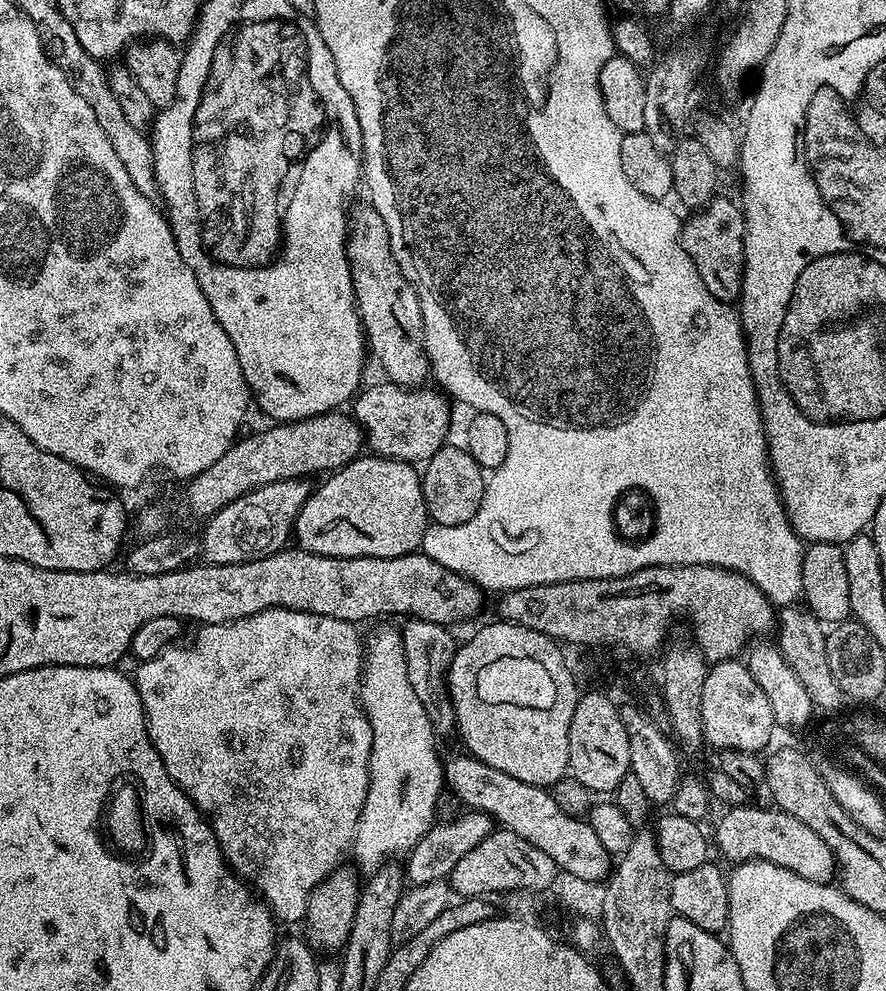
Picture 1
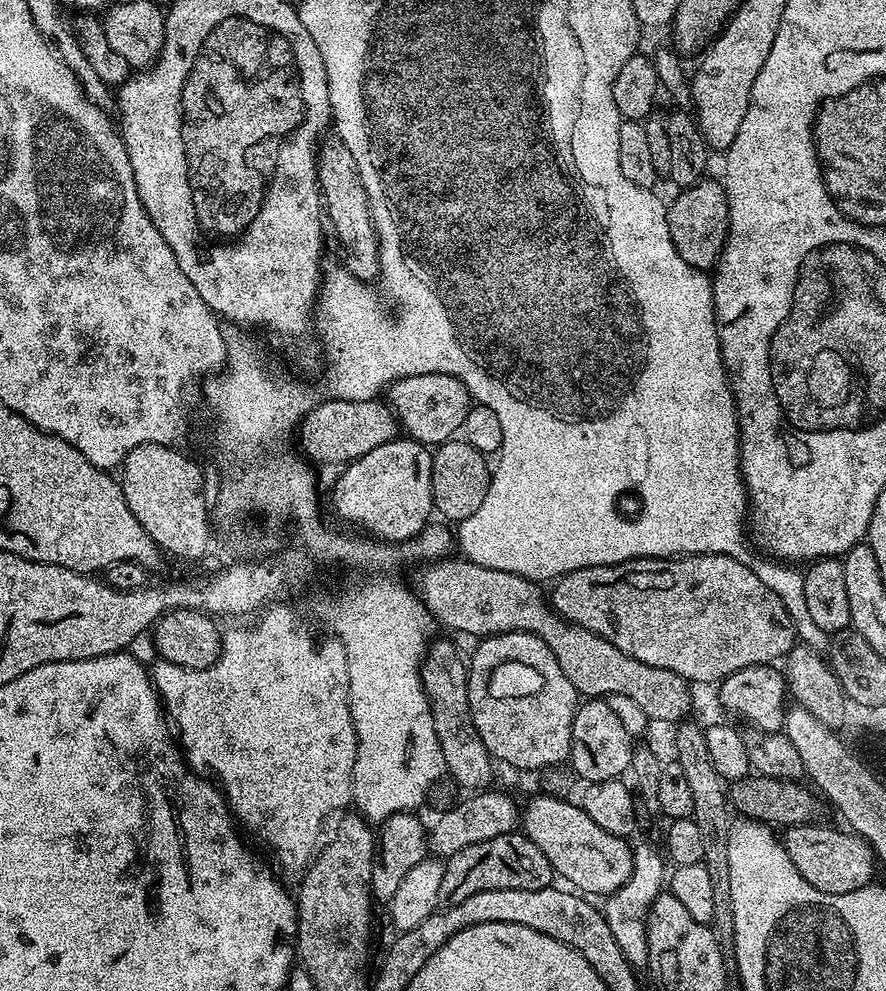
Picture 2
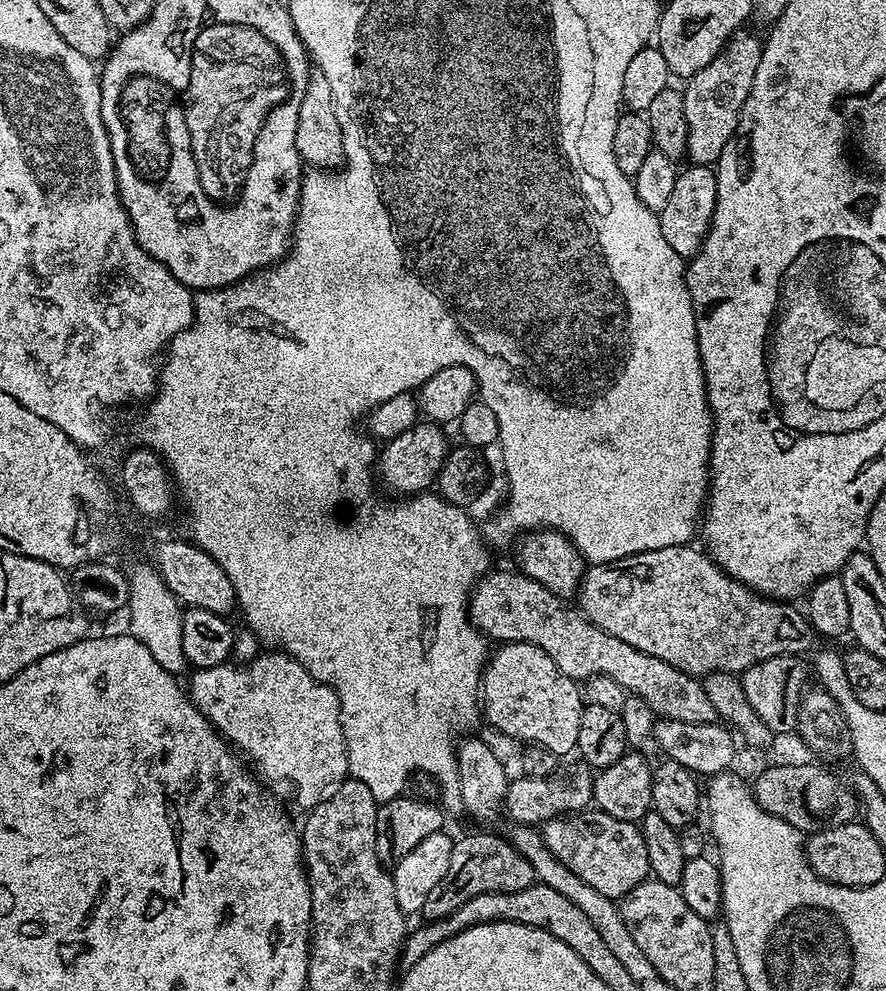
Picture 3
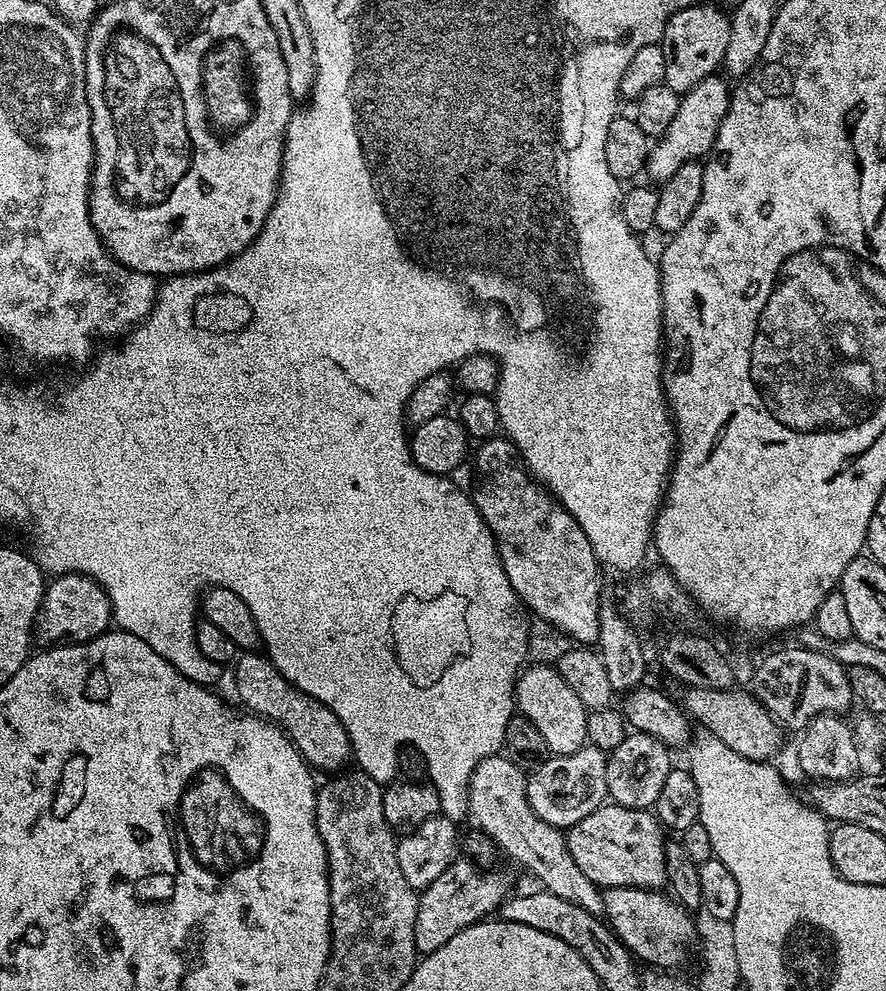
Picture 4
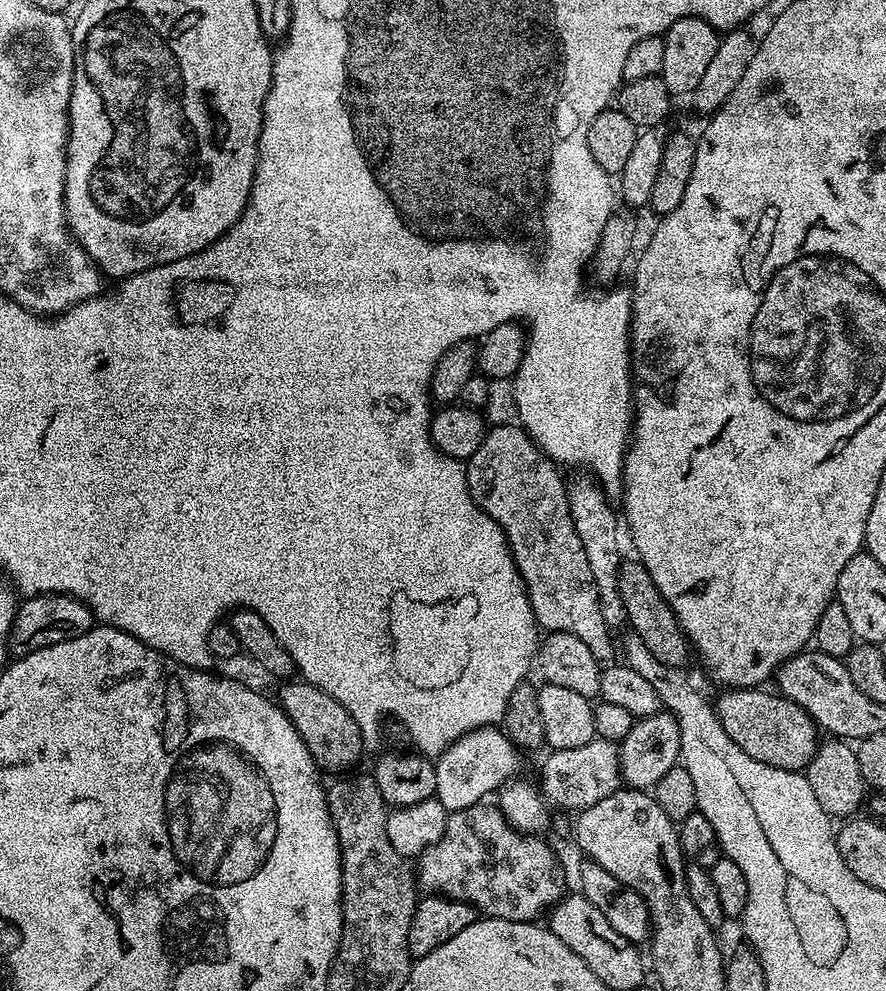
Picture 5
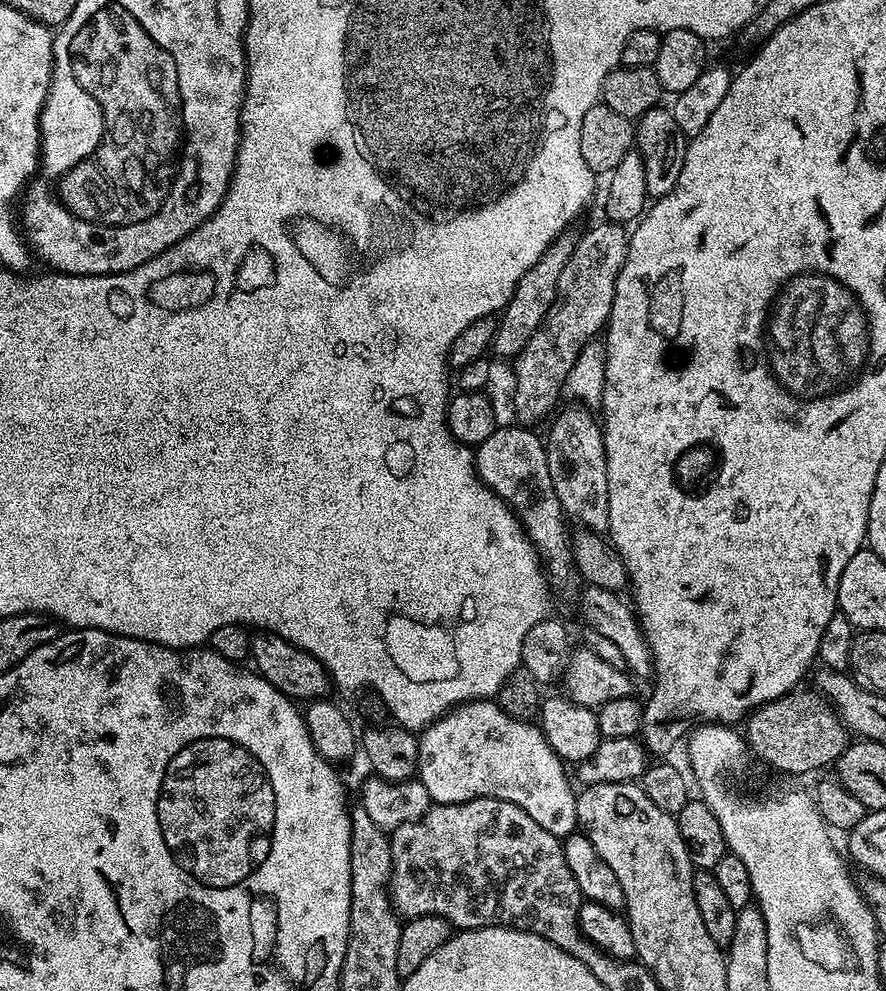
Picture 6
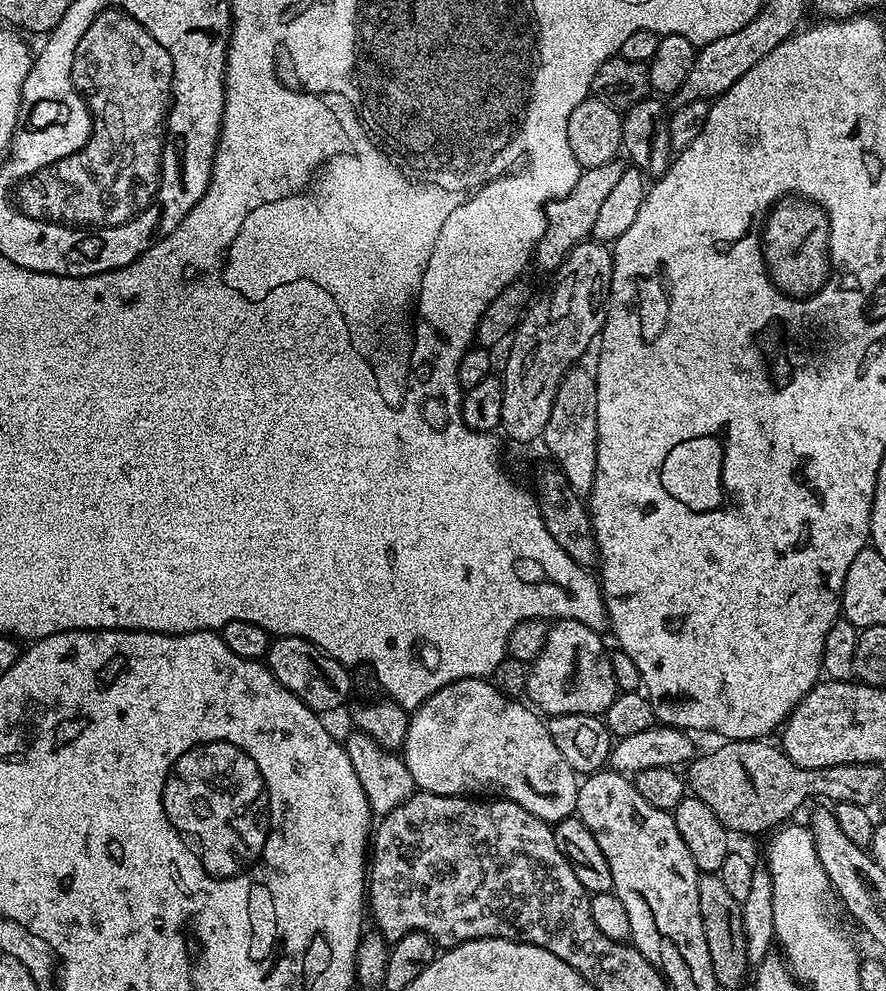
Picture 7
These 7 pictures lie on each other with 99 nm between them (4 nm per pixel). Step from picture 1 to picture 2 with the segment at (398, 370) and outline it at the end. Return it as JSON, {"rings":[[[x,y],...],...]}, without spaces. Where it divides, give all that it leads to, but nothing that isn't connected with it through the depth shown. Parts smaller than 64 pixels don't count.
{"rings":[[[332,138],[328,149],[319,153],[316,176],[320,179],[320,195],[327,223],[331,231],[332,228],[336,231],[336,240],[344,251],[343,267],[357,280],[375,281],[380,274],[380,240],[376,237],[376,227],[358,162],[354,154],[350,154],[348,145],[338,138]]]}

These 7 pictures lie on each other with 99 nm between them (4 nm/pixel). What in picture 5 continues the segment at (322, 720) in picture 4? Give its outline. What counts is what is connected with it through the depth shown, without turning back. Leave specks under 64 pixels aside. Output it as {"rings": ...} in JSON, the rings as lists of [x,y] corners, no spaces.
{"rings":[[[303,680],[294,681],[283,683],[286,685],[280,690],[278,704],[291,720],[294,728],[298,730],[317,767],[325,773],[336,772],[332,774],[342,774],[353,769],[350,767],[359,760],[365,749],[357,722],[336,698],[330,697],[330,694],[324,690]]]}

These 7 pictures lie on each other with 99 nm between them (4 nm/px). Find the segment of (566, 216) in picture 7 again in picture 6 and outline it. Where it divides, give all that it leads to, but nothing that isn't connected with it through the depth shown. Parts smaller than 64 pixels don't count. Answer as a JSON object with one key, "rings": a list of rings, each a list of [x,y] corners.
{"rings":[[[572,234],[559,236],[546,250],[546,254],[542,254],[542,258],[538,258],[536,265],[530,270],[526,270],[526,274],[522,274],[511,300],[508,301],[507,306],[499,313],[496,320],[496,333],[490,349],[493,357],[515,358],[519,356],[520,351],[526,346],[526,342],[530,342],[530,338],[534,338],[534,334],[543,326],[544,319],[547,318],[548,312],[557,298],[558,278],[562,278],[562,270],[566,270],[566,262],[570,262],[570,254],[574,254],[576,241],[577,237]]]}

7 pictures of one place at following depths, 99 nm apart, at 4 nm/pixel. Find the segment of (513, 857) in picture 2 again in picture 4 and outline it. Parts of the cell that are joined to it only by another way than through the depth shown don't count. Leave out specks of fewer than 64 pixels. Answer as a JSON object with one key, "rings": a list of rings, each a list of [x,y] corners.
{"rings":[[[472,858],[453,859],[452,865],[449,866],[430,886],[426,886],[419,893],[420,901],[418,902],[418,914],[414,918],[414,946],[417,953],[427,954],[438,950],[438,946],[446,946],[454,934],[466,930],[470,926],[479,924],[481,920],[487,920],[499,909],[500,905],[508,899],[512,880],[504,872],[483,872],[479,868],[477,861]]]}

